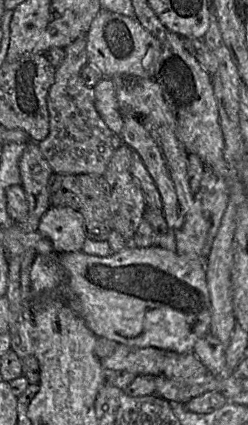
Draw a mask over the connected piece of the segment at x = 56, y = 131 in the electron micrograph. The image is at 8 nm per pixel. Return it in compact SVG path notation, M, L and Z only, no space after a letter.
M86 36L65 49L63 62L55 71L55 80L47 97L49 134L38 148L54 173L103 176L114 152L123 144L121 137L104 123L94 105L93 88L85 85L81 70L88 64Z

